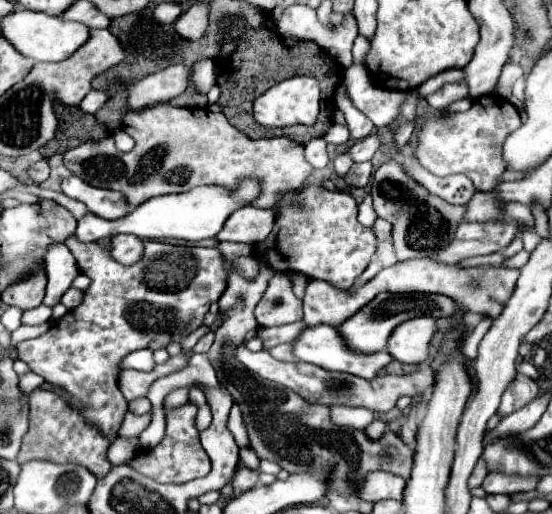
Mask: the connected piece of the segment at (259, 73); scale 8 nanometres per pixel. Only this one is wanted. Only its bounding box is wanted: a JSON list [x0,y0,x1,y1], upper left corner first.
[217,28,343,144]

